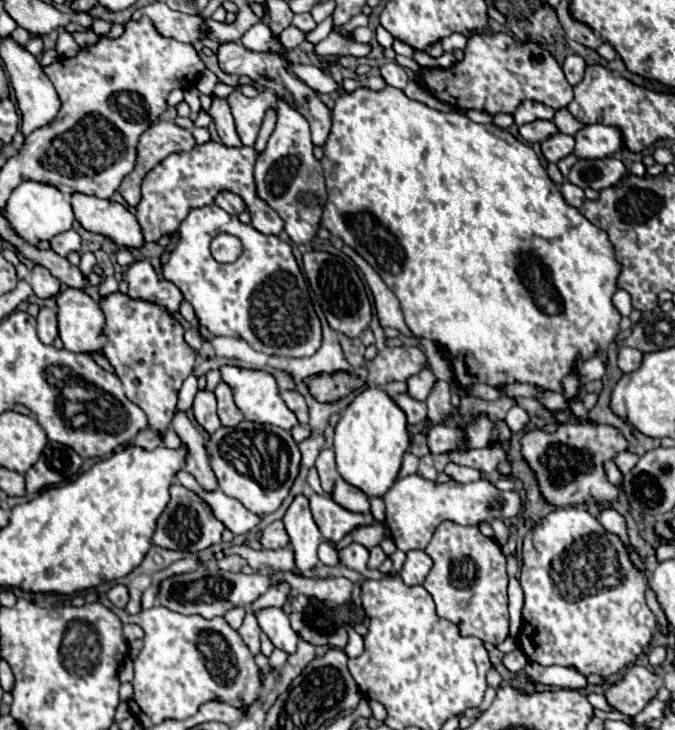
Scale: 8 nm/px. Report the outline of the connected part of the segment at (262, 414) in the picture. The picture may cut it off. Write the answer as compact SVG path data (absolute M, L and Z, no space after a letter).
M220 367L220 375L222 381L226 385L230 385L232 393L234 393L234 403L236 407L242 411L246 421L254 421L254 423L270 423L270 425L278 425L282 429L290 429L294 425L298 425L298 421L294 419L294 413L286 407L286 403L282 403L280 391L276 387L276 381L272 375L264 373L264 371L250 371L250 369L240 369L240 367Z

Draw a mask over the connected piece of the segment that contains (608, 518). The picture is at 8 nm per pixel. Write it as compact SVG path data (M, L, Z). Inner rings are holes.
M612 507L602 509L602 513L600 513L598 521L600 521L600 523L602 523L610 533L616 533L624 543L628 543L628 535L626 535L626 521L624 521L624 517L622 517L616 509L612 509Z

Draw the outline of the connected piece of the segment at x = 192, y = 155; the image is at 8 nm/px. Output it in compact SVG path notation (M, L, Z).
M214 141L196 145L192 151L180 151L168 155L142 181L142 199L136 205L136 219L142 227L144 239L158 241L162 235L172 235L192 209L210 205L218 195L218 191L224 189L244 199L252 215L254 229L258 229L264 235L280 235L284 229L284 221L256 193L256 183L254 183L256 157L258 153L254 147L226 147Z

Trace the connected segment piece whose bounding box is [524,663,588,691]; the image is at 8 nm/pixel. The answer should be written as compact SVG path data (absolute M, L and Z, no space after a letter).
M528 663L524 671L528 675L532 675L532 677L536 677L542 685L574 689L574 691L582 691L582 689L588 687L586 677L582 673L578 673L576 669L568 669L568 667L538 667L536 663Z

